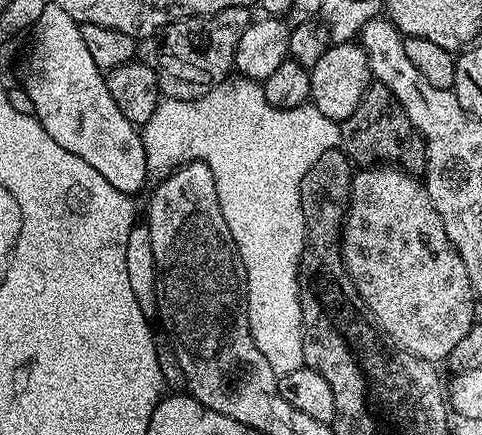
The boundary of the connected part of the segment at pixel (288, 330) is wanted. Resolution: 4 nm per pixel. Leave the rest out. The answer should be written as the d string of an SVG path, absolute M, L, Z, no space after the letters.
M228 78L222 84L216 84L207 92L196 95L194 98L163 98L159 105L153 110L147 123L142 125L141 135L143 137L145 158L147 159L148 173L162 178L169 172L175 171L183 164L190 164L193 160L200 160L207 164L209 170L213 170L213 182L217 186L217 198L221 206L221 214L225 214L225 222L229 226L229 234L233 234L233 242L241 250L245 250L245 267L247 269L247 286L245 289L245 303L247 305L247 319L251 321L251 333L253 342L257 342L257 350L265 354L265 362L269 362L271 369L279 376L289 374L293 370L304 367L303 363L303 319L301 318L301 302L299 301L299 259L305 246L307 231L305 230L305 214L301 210L301 178L305 178L305 170L325 154L325 150L340 147L341 128L336 121L325 118L321 110L308 102L296 108L274 108L265 98L262 83L250 78Z

